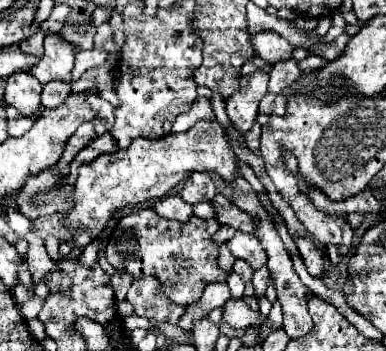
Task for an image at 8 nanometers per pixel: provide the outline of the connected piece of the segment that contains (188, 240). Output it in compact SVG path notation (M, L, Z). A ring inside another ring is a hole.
M143 208L137 210L125 218L121 218L121 226L123 226L123 236L121 240L111 240L107 244L107 260L119 270L119 272L129 272L135 278L153 274L157 278L161 278L163 284L163 292L179 306L189 306L193 302L197 302L201 298L201 292L207 284L211 282L225 282L227 274L217 266L217 246L211 240L211 236L219 230L219 222L217 220L201 220L197 216L193 216L187 224L181 224L177 220L167 220L161 218L155 210L151 208Z

